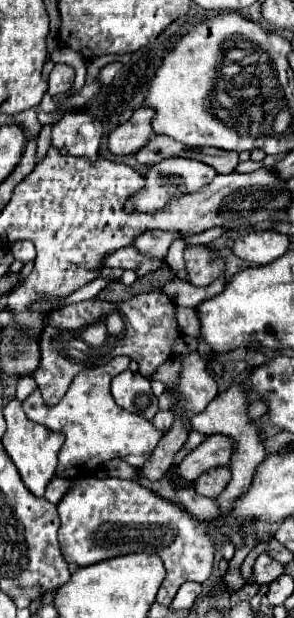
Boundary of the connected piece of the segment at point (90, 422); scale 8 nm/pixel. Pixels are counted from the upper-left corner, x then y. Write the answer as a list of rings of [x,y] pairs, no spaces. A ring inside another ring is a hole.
[[[117,356],[112,361],[108,361],[106,365],[80,371],[72,379],[66,395],[54,407],[44,405],[44,399],[38,389],[22,401],[24,413],[30,421],[40,423],[40,425],[48,427],[50,431],[58,431],[64,435],[64,445],[58,453],[56,477],[62,477],[62,479],[81,478],[82,471],[92,473],[102,463],[112,461],[112,459],[122,459],[128,465],[138,469],[146,463],[146,459],[154,451],[154,447],[156,447],[158,439],[164,435],[164,431],[158,431],[150,421],[118,407],[110,393],[110,381],[116,375],[127,370],[130,361],[131,359],[127,356]]]

